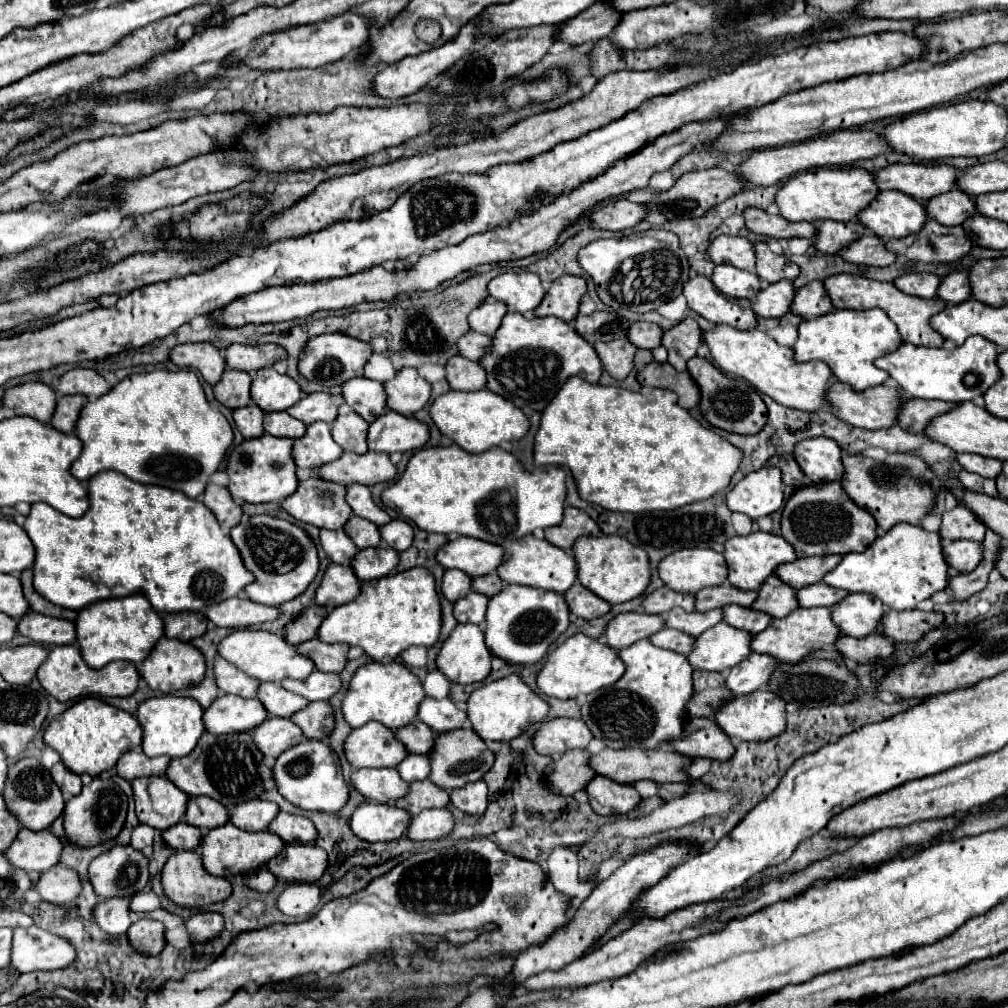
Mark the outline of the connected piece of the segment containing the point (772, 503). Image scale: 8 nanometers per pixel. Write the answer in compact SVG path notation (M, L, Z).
M763 466L745 478L741 478L727 494L727 506L733 512L741 512L757 520L759 516L773 514L783 504L781 470L775 466Z

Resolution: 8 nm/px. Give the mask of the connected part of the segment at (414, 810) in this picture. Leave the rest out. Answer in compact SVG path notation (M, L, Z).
M421 780L411 784L409 794L395 802L395 806L407 808L411 816L417 816L425 808L445 808L447 804L449 804L449 794L431 780Z

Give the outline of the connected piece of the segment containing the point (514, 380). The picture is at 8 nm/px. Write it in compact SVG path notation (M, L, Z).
M509 312L503 318L503 324L493 336L491 350L479 362L487 370L487 388L511 400L523 412L543 412L571 376L597 382L603 372L595 348L573 324L555 316L525 318L519 312Z

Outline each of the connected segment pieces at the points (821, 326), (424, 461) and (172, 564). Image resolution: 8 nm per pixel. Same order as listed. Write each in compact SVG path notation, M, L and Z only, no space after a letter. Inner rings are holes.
M881 308L873 310L831 310L813 320L803 320L799 324L799 338L793 346L795 358L801 362L823 360L837 380L851 384L855 390L867 390L881 386L889 374L877 368L875 358L893 352L901 344L901 334L887 312Z
M457 444L451 446L433 446L417 450L403 476L383 490L381 500L387 508L399 510L407 520L413 520L419 528L427 532L451 534L457 532L461 536L471 536L479 540L489 540L493 544L505 544L507 540L523 538L531 534L535 528L549 528L561 524L565 498L567 498L567 472L559 466L547 470L527 470L511 452L503 448L491 448L483 454L471 454L459 448Z
M101 472L99 476L93 476L91 482L89 482L89 502L91 502L91 506L89 506L87 514L83 514L81 518L69 518L69 516L53 510L49 504L43 504L43 502L33 504L31 512L27 516L27 522L23 526L25 532L29 534L31 542L35 544L35 550L37 550L35 566L33 566L35 590L53 604L59 604L59 606L71 608L71 610L81 610L81 608L91 606L91 604L101 602L101 600L123 598L123 596L131 596L131 594L143 594L159 614L187 612L187 610L175 610L175 608L203 608L203 612L205 612L207 608L211 608L211 604L219 604L227 598L233 598L239 592L243 592L243 588L247 584L255 582L255 576L251 572L247 572L237 546L233 544L231 536L227 536L221 530L221 524L215 518L215 514L207 506L203 506L203 502L191 500L189 496L183 496L183 492L179 492L179 490L171 490L171 488L163 488L163 486L155 486L155 484L139 484L139 482L127 478L119 472Z

